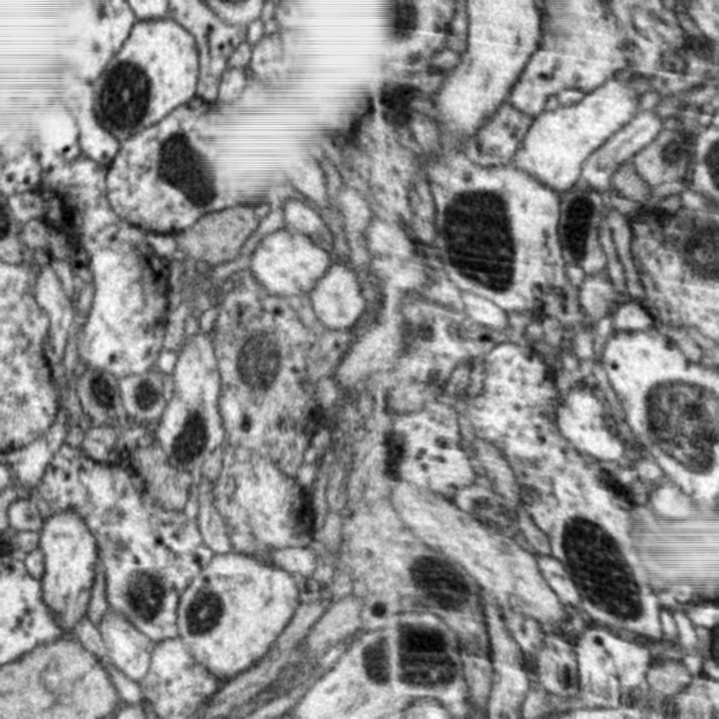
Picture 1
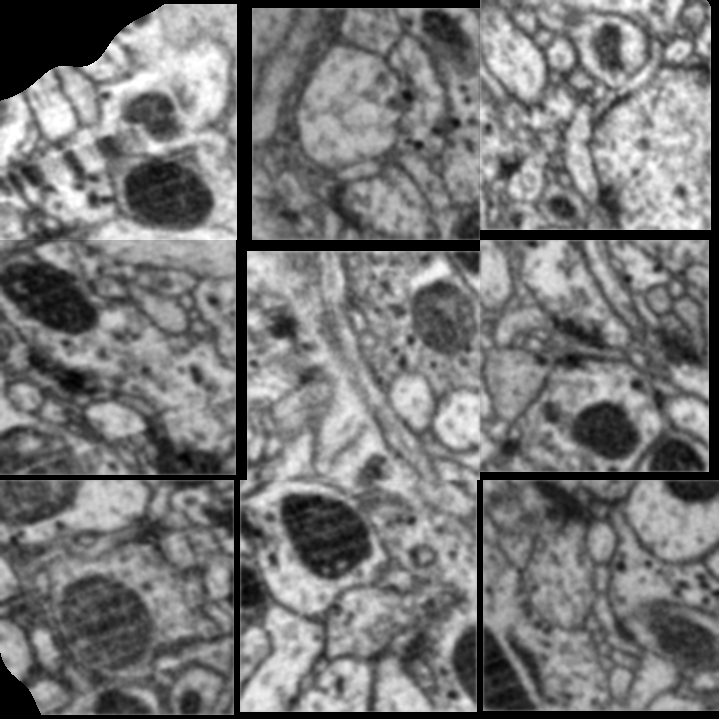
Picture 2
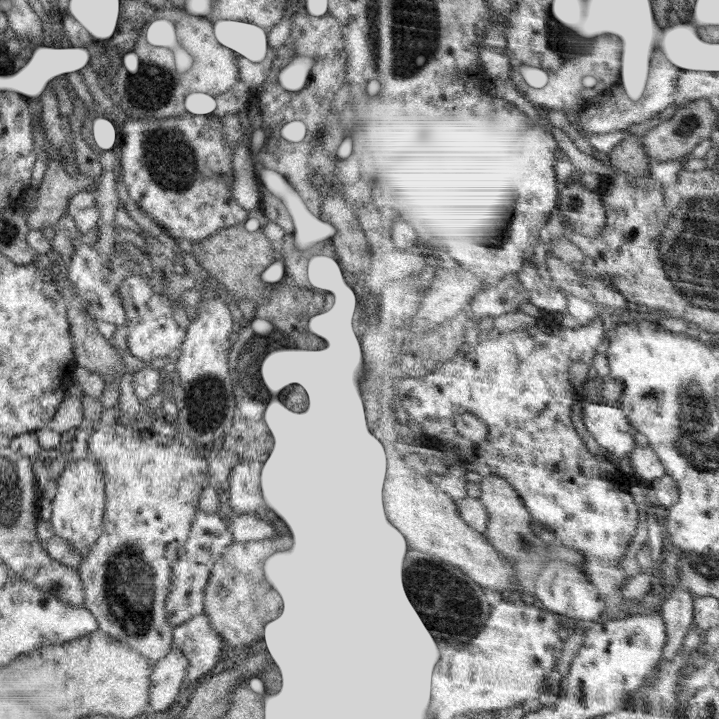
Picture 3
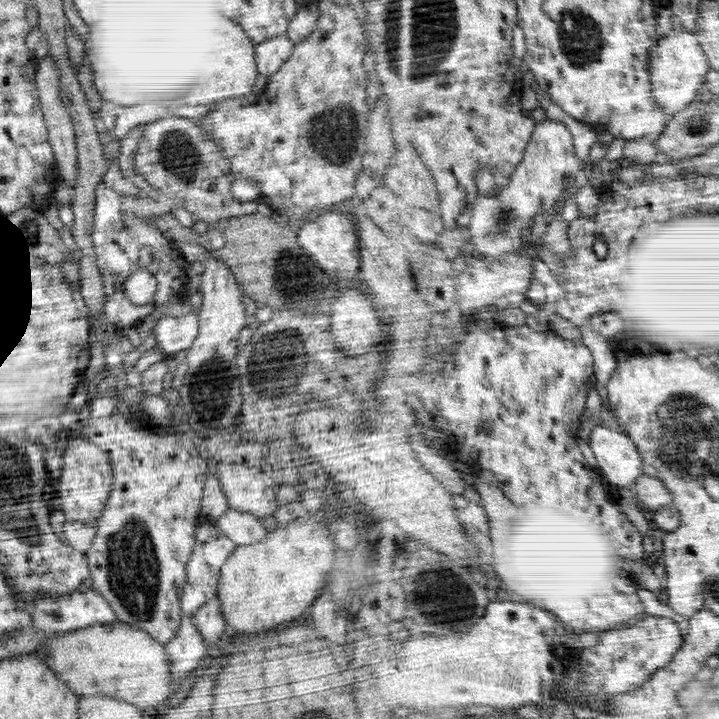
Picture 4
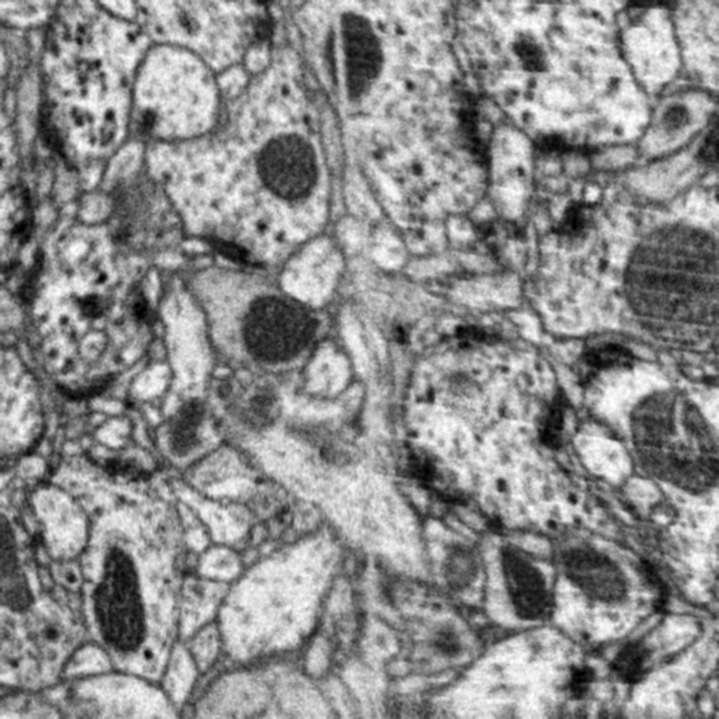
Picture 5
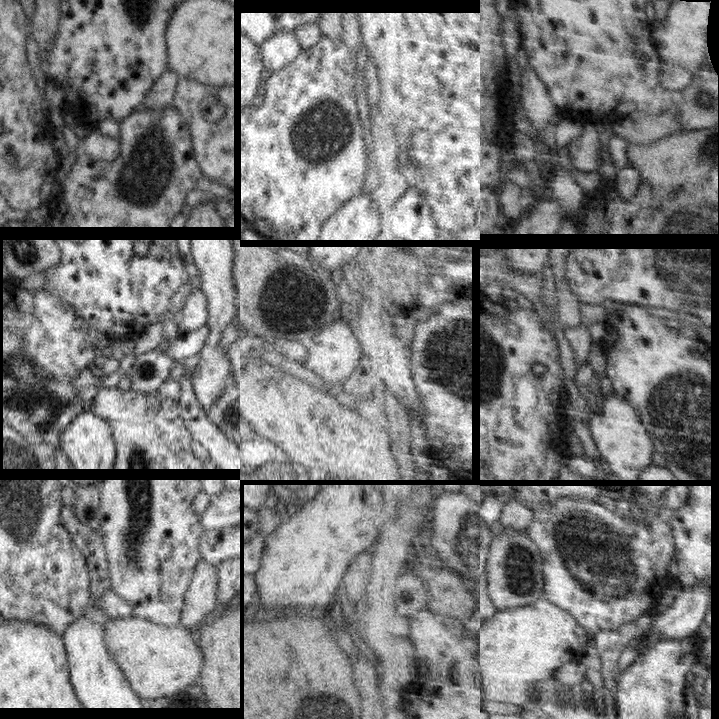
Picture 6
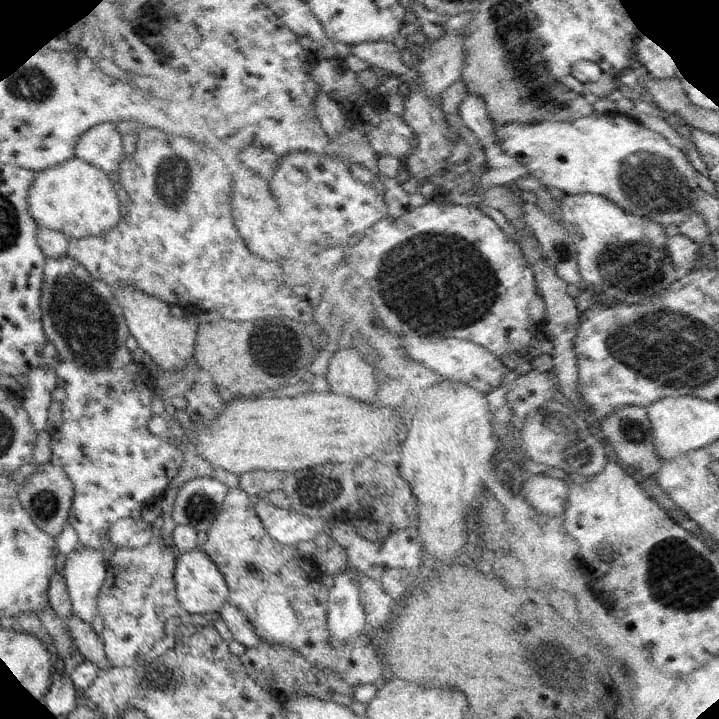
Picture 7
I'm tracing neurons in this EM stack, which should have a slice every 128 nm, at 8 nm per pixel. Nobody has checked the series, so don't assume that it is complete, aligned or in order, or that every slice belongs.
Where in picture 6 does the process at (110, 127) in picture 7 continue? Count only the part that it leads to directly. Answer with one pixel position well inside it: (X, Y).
(281, 49)

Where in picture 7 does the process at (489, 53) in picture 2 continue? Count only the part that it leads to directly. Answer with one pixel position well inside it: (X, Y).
(201, 587)

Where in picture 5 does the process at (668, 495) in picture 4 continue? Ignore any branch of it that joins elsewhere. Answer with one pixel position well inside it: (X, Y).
(642, 494)

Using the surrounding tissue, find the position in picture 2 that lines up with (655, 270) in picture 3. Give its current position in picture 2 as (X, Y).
(143, 581)

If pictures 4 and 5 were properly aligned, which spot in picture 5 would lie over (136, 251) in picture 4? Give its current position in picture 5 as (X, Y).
(89, 309)

